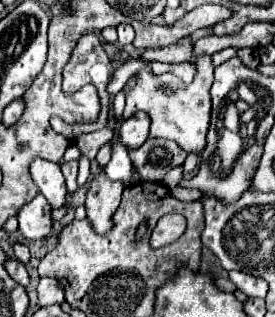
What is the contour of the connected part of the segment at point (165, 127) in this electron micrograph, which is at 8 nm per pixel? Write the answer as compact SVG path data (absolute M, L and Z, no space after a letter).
M204 56L204 66L198 64L198 74L192 84L184 84L174 74L156 76L152 70L142 68L138 72L138 84L126 94L124 118L130 118L134 112L144 110L150 118L150 136L152 138L170 138L178 142L186 152L200 152L206 144L206 132L210 124L210 86L214 80L214 66L210 56Z

